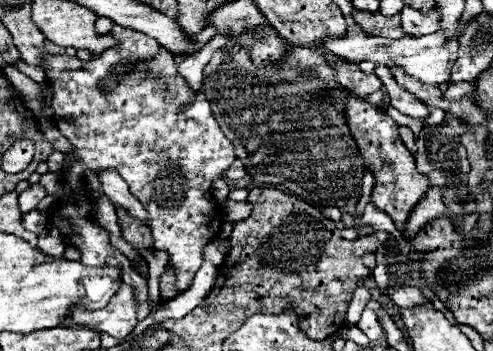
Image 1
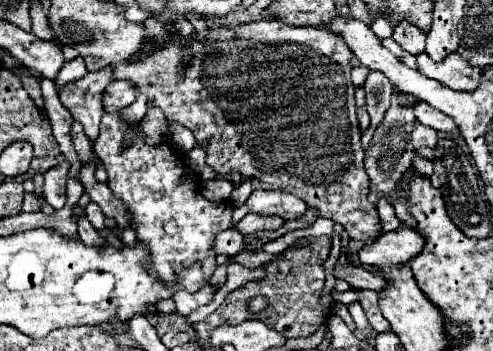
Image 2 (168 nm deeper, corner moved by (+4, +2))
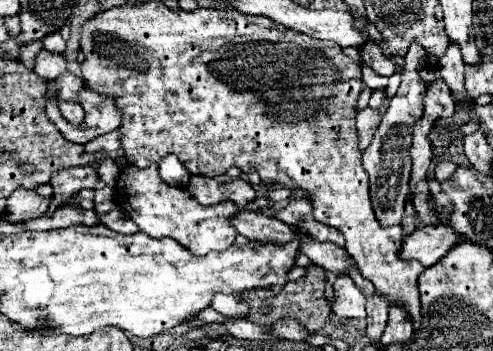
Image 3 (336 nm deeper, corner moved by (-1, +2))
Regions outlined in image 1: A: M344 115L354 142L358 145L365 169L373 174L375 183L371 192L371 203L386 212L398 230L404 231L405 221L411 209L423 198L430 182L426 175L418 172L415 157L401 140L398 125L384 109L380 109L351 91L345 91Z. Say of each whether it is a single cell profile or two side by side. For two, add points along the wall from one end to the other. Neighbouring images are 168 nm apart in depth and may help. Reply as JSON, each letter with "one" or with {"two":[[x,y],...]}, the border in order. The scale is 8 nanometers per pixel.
{"A":"one"}

